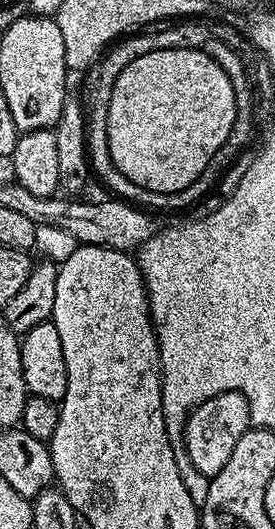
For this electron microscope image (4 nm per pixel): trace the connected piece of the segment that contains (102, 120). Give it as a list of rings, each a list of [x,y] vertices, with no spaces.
[[[130,34],[107,48],[89,68],[85,69],[83,76],[86,77],[82,80],[80,99],[82,113],[86,116],[86,156],[90,159],[90,170],[93,179],[95,181],[98,179],[110,191],[107,193],[117,194],[130,202],[137,202],[146,210],[153,210],[152,208],[183,208],[183,210],[186,210],[198,203],[203,197],[209,196],[215,185],[219,183],[220,172],[216,170],[217,167],[206,168],[200,174],[198,181],[194,183],[193,188],[185,188],[182,192],[149,192],[127,182],[120,174],[120,170],[116,170],[106,141],[108,102],[112,100],[112,86],[116,84],[116,78],[120,78],[120,70],[124,70],[124,66],[128,66],[128,62],[140,58],[144,53],[151,51],[151,48],[152,44],[149,44],[146,40],[141,40],[138,34]]]

